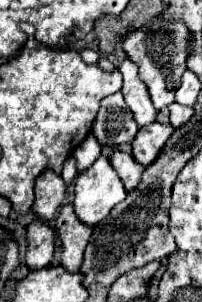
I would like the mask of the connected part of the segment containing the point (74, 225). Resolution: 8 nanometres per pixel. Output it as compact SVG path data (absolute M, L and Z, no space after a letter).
M72 205L62 207L60 217L56 219L56 229L58 229L58 237L62 241L60 265L66 271L78 271L82 257L84 257L84 247L88 245L88 239L92 235L92 229L76 219Z

